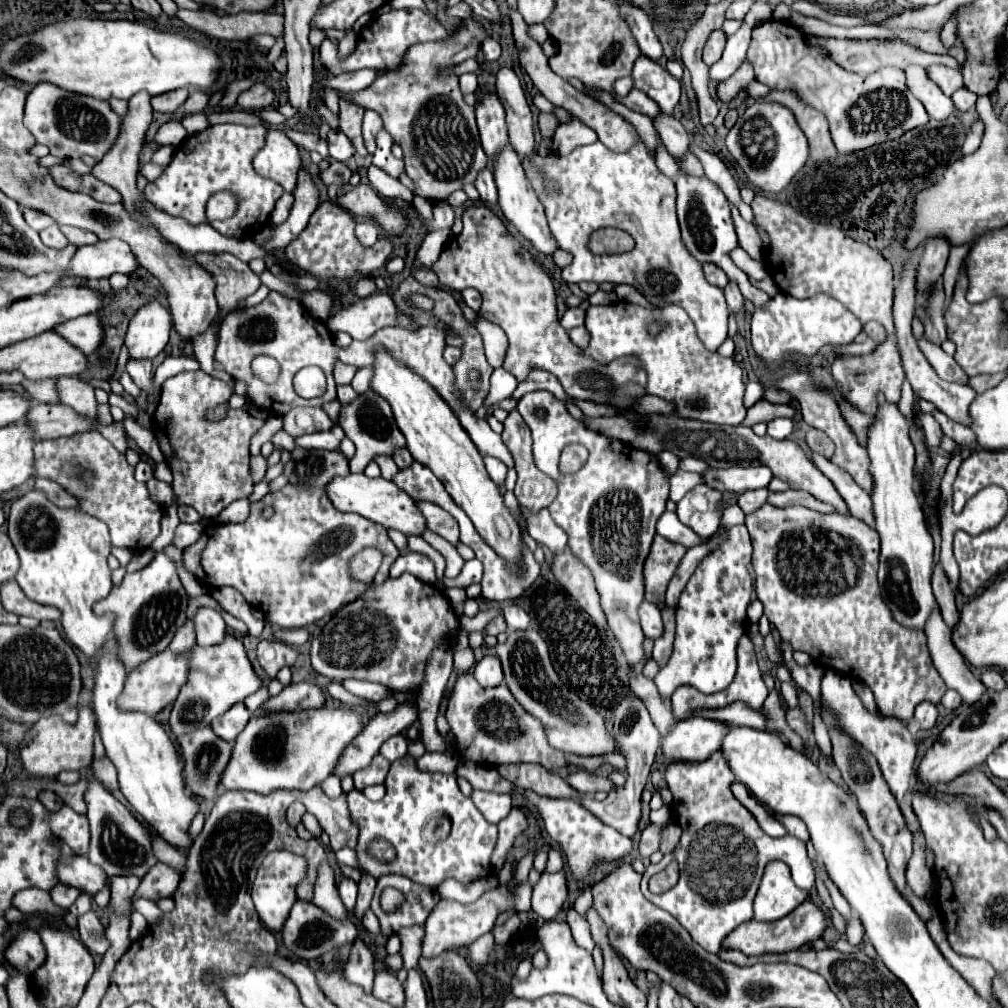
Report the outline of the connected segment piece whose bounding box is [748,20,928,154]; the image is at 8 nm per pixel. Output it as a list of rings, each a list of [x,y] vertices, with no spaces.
[[[768,20],[756,26],[752,30],[748,60],[754,66],[758,82],[776,90],[790,86],[808,104],[826,114],[832,140],[840,154],[850,154],[852,150],[900,138],[900,134],[906,130],[928,122],[922,102],[916,100],[904,84],[904,72],[896,68],[884,68],[876,74],[860,76],[840,70],[840,66],[836,66],[822,50],[808,46],[802,32],[788,22]]]

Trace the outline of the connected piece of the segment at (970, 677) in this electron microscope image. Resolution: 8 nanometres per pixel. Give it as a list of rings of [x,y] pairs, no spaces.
[[[938,608],[930,612],[924,632],[928,636],[928,648],[930,648],[934,666],[944,678],[946,686],[958,690],[966,704],[978,702],[986,694],[986,686],[980,682],[978,676],[970,672],[962,654],[954,648],[950,628],[946,626]]]

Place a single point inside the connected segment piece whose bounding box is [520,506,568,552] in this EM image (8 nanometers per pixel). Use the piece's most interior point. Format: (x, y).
(540, 526)

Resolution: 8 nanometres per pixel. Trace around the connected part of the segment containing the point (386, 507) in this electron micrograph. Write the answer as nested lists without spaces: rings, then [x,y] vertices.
[[[348,474],[344,478],[334,478],[328,484],[326,492],[336,510],[362,514],[364,518],[368,518],[376,524],[382,524],[384,528],[394,528],[408,536],[422,536],[428,528],[424,522],[426,518],[418,510],[416,502],[404,490],[400,490],[394,482],[390,482],[386,478],[368,478],[364,474]]]

